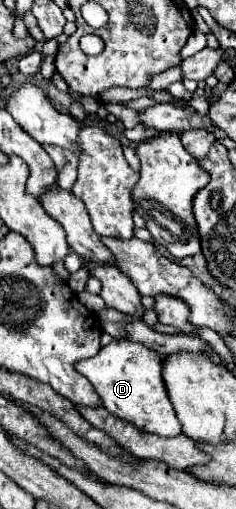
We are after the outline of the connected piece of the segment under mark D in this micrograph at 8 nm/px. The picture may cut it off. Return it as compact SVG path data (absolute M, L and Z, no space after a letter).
M113 340L111 344L103 346L99 354L87 360L75 362L75 370L81 372L95 388L101 398L101 404L111 414L119 416L135 424L143 432L151 432L157 436L179 436L181 424L175 416L173 404L169 402L165 382L161 376L161 362L163 358L133 340Z

